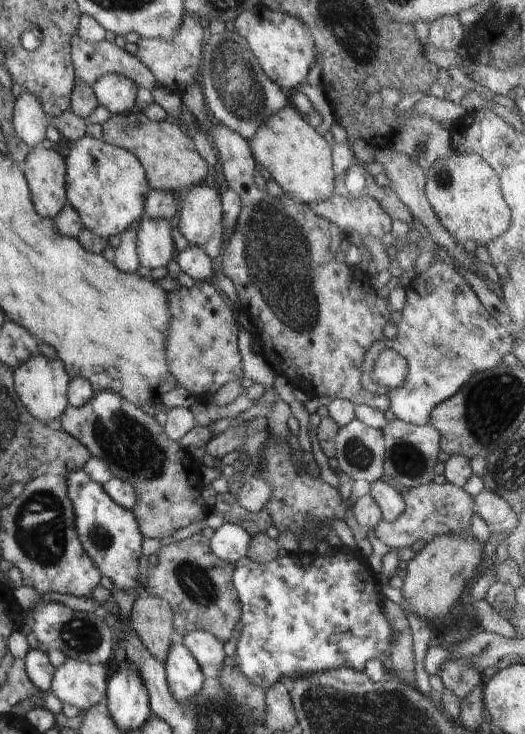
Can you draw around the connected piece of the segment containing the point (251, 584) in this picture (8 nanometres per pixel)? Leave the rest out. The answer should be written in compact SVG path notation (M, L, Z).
M346 546L343 549L332 550L332 554L329 556L320 556L318 552L306 554L306 552L300 552L300 549L298 549L297 551L289 552L288 556L278 555L268 562L268 564L254 562L246 555L240 558L238 562L235 562L232 580L236 594L242 605L242 632L240 632L240 638L236 646L235 657L240 672L248 678L248 682L254 682L256 686L260 686L260 688L266 690L268 686L272 686L272 683L278 682L278 680L288 685L292 683L291 681L294 678L298 679L300 676L306 676L306 674L324 672L324 670L332 670L332 668L350 668L362 672L368 660L378 658L378 660L384 661L387 658L386 656L390 656L390 650L392 650L392 628L390 628L390 622L386 620L386 616L382 614L382 608L380 608L380 575L370 568L367 557L364 557L358 551L355 553Z

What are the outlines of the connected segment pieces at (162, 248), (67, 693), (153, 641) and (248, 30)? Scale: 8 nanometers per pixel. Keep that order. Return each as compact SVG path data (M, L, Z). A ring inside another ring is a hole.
M145 215L135 225L140 265L154 270L160 266L168 266L170 260L176 257L172 225L173 221L146 218Z
M67 658L62 666L55 669L50 689L63 704L76 706L84 712L105 701L108 679L102 664Z
M141 595L133 602L131 627L158 662L165 663L171 644L175 641L175 628L171 606L162 598Z
M258 5L235 18L235 31L248 42L249 49L272 82L276 82L289 93L305 84L310 66L316 60L316 48L310 30L308 26L304 26L302 20Z

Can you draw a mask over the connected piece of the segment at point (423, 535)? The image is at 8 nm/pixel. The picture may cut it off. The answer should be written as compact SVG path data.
M430 482L424 486L409 488L402 494L404 512L394 522L380 521L374 528L376 537L384 545L398 552L403 548L411 548L414 542L424 540L430 542L438 536L470 536L471 520L474 516L475 500L462 487L455 484L437 484Z

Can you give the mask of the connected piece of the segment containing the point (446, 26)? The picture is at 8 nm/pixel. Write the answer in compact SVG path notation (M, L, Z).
M458 15L438 17L429 25L428 43L438 50L455 50L466 32L467 28L460 23Z

